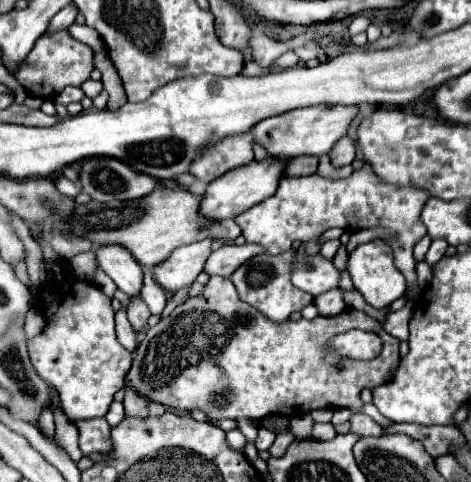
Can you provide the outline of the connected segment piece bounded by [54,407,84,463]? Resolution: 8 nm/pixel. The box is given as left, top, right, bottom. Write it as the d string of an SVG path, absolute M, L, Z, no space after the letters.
M60 407L54 409L54 419L56 419L56 437L54 441L58 441L66 453L70 455L70 459L74 463L78 463L84 455L78 447L78 431L76 431L76 425L72 421L68 421L68 417L60 411Z

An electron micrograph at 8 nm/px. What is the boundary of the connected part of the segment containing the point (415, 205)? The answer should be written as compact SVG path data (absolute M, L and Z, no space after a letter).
M364 165L360 171L354 171L348 179L326 179L320 175L286 175L272 197L240 213L236 217L236 223L240 225L242 235L246 233L246 241L266 247L268 255L280 255L284 251L290 251L290 245L294 241L306 243L310 239L320 239L322 233L332 227L340 227L350 233L370 227L388 227L396 233L396 237L388 241L388 245L394 251L394 263L404 273L406 287L410 291L418 285L416 259L412 255L412 247L418 239L426 235L426 227L422 227L420 221L420 211L426 199L426 191L382 183L378 175L374 175L374 171L368 165Z

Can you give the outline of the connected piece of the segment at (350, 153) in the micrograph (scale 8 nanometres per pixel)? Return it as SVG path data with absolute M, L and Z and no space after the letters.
M350 137L338 141L334 145L334 151L330 151L330 161L334 167L342 167L354 161L354 143Z

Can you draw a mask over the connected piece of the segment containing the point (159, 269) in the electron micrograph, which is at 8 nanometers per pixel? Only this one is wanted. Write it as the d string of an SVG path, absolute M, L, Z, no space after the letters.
M204 239L204 241L196 241L174 249L166 261L154 267L156 283L170 293L176 293L182 287L188 287L204 269L204 263L212 253L210 245L212 245L212 239Z

